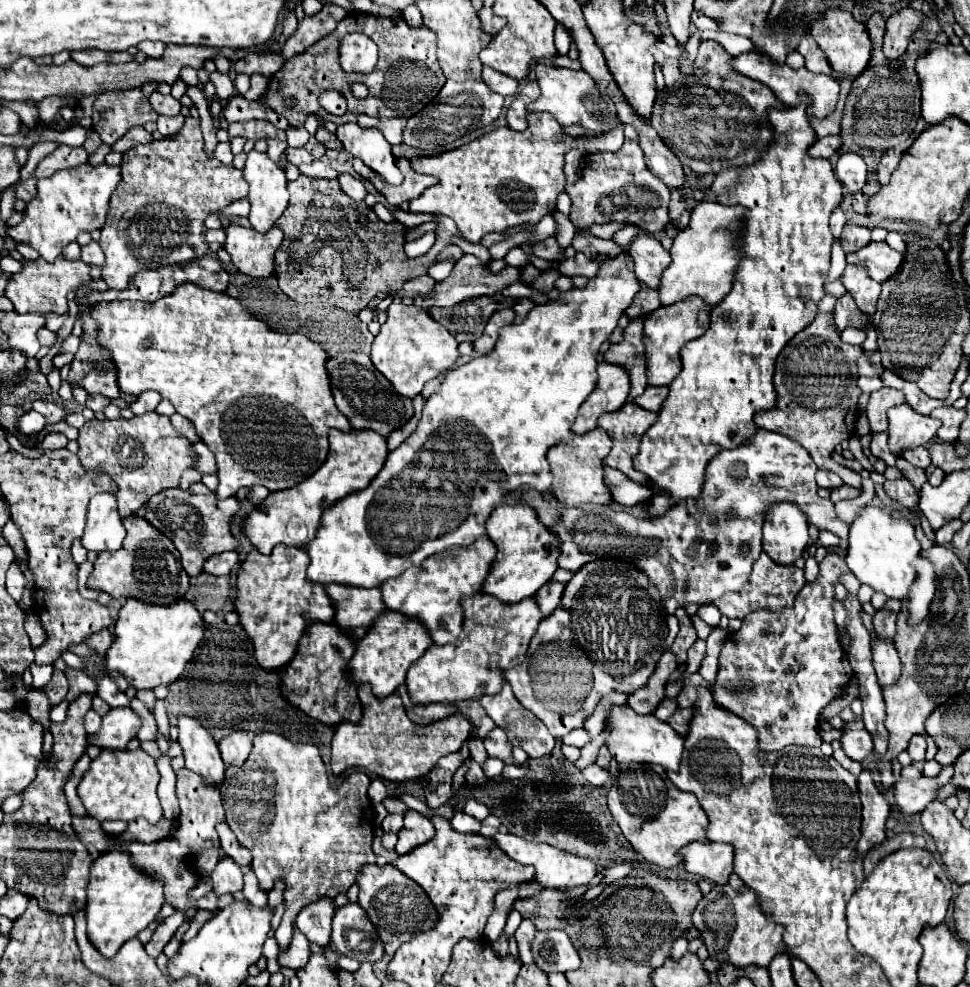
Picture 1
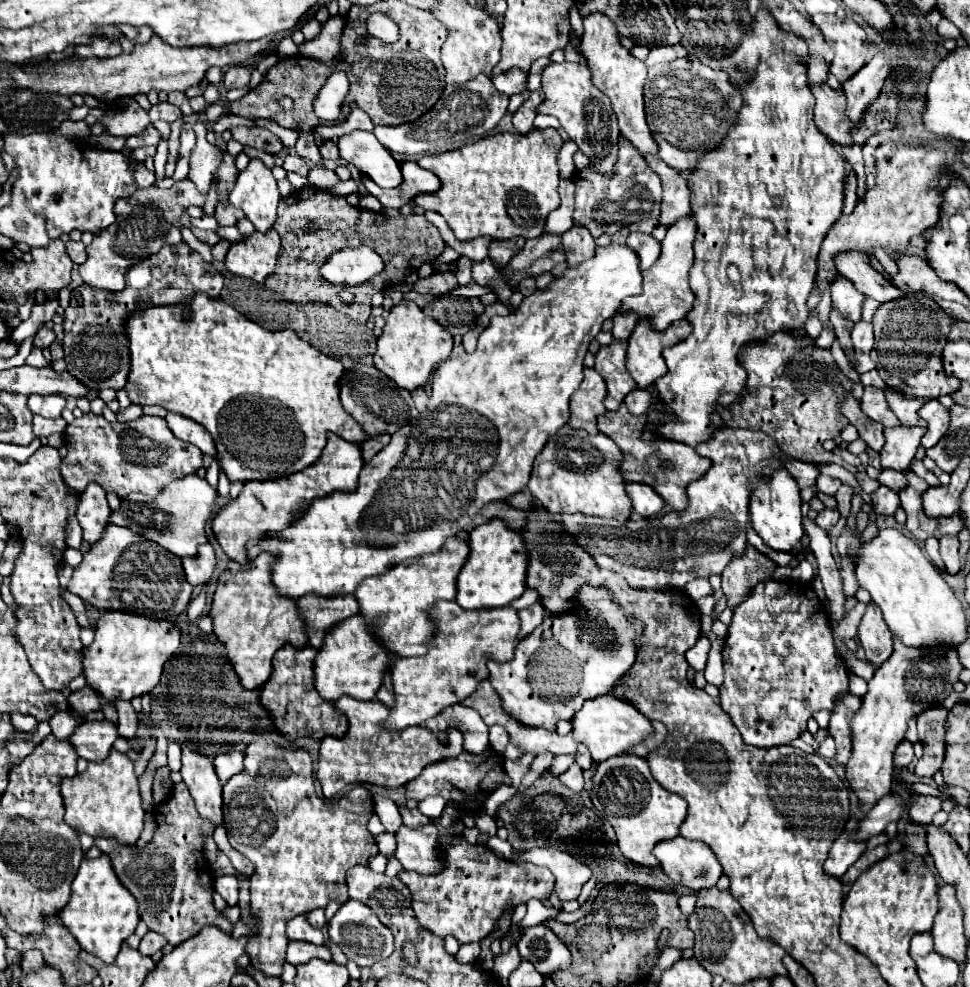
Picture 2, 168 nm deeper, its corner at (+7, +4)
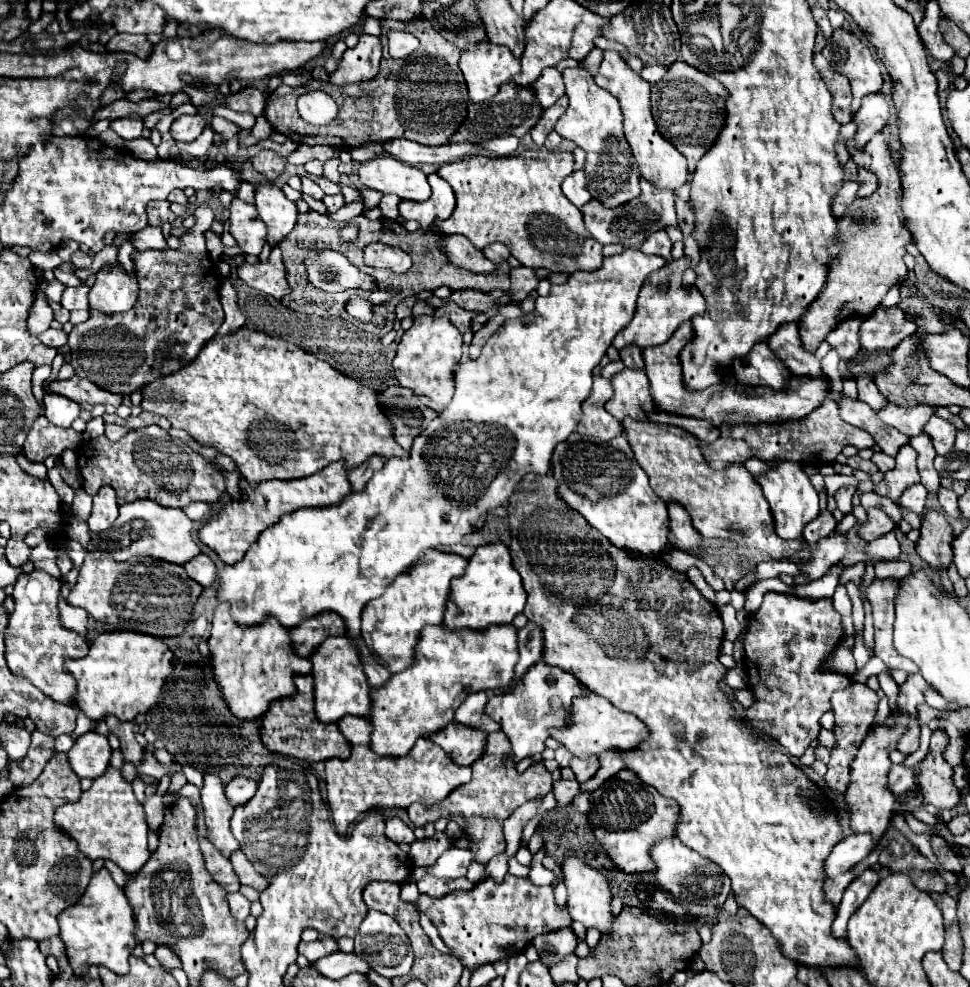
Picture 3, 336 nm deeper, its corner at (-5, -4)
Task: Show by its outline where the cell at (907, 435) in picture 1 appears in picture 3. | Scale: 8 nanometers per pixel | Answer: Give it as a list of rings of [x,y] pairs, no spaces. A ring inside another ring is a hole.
[[[904,444],[896,456],[896,468],[892,472],[886,472],[882,482],[876,484],[874,492],[878,492],[880,496],[886,496],[890,498],[892,502],[898,502],[900,494],[920,482],[920,476],[918,476],[918,468],[916,468],[916,458],[918,454],[914,452],[914,448],[910,444]]]

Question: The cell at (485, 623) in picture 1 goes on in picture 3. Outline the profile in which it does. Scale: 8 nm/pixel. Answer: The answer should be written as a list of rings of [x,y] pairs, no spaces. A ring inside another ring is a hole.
[[[444,624],[422,628],[416,646],[414,666],[400,674],[392,674],[392,678],[386,682],[384,688],[380,690],[372,688],[370,692],[372,712],[368,718],[374,726],[370,740],[372,750],[380,756],[404,756],[414,746],[414,740],[446,728],[446,724],[454,720],[454,706],[460,700],[464,700],[470,692],[510,686],[514,682],[516,662],[518,662],[518,630],[512,624],[490,626],[486,628],[486,632],[470,632],[470,628],[462,628],[458,632],[446,632]]]

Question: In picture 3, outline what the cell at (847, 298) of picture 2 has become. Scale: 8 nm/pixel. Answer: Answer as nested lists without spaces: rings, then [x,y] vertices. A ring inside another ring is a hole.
[[[846,316],[826,336],[828,344],[838,350],[840,358],[852,360],[854,356],[858,356],[860,352],[860,334],[858,332],[860,332],[862,320],[864,316]]]

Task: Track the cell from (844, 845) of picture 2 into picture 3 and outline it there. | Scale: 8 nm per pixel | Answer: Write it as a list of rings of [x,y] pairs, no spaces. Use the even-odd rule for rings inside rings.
[[[848,870],[848,872],[840,874],[840,876],[834,876],[832,880],[826,880],[826,882],[824,882],[826,900],[830,900],[832,904],[838,906],[840,900],[842,900],[842,894],[844,894],[844,890],[846,890],[846,886],[848,886],[852,880],[854,880],[854,870]]]

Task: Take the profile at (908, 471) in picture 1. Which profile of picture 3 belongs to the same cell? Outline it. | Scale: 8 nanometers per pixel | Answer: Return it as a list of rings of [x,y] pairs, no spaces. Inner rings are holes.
[[[926,510],[926,514],[922,516],[922,526],[920,526],[920,540],[916,542],[916,550],[922,556],[924,562],[928,562],[934,570],[940,568],[948,568],[952,562],[952,548],[950,542],[954,542],[954,530],[948,524],[948,520],[944,518],[944,514],[940,514],[938,510]]]

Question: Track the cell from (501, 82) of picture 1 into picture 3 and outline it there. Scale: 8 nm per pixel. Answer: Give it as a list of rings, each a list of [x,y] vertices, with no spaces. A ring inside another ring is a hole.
[[[544,68],[542,76],[528,88],[532,88],[532,92],[534,92],[538,104],[542,104],[542,108],[550,108],[560,96],[564,96],[562,74],[556,68]]]

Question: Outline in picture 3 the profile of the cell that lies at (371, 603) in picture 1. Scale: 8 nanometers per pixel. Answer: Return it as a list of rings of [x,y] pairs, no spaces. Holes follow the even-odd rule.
[[[322,612],[322,616],[312,616],[310,620],[298,624],[298,628],[290,632],[290,638],[296,652],[308,658],[328,636],[342,636],[342,634],[346,634],[342,618],[334,616],[334,612]]]

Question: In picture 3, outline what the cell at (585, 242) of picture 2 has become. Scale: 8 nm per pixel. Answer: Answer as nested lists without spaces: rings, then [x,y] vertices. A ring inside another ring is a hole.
[[[526,152],[526,156],[466,156],[458,162],[442,164],[436,174],[444,178],[454,194],[456,208],[450,218],[436,220],[434,226],[446,234],[462,234],[466,236],[478,250],[486,248],[486,244],[502,242],[510,248],[512,256],[520,260],[520,264],[530,268],[548,268],[550,272],[572,274],[576,270],[598,270],[602,266],[602,244],[598,244],[590,232],[586,232],[583,215],[560,190],[562,180],[572,172],[574,156],[572,152]]]

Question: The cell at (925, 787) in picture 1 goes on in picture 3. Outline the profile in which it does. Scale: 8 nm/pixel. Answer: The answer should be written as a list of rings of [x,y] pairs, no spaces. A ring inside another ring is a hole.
[[[868,832],[846,836],[832,848],[832,852],[828,856],[826,866],[824,866],[826,876],[830,878],[830,876],[850,870],[860,860],[864,860],[872,850],[874,850],[874,838]]]

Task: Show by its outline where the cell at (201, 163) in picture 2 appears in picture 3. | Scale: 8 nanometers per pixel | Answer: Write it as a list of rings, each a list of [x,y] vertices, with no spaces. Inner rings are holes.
[[[200,204],[194,210],[194,216],[196,226],[190,230],[190,234],[180,238],[178,250],[168,248],[132,254],[139,279],[139,292],[137,302],[130,312],[102,316],[100,312],[90,310],[88,320],[72,328],[68,334],[68,346],[72,348],[72,366],[76,376],[98,384],[108,392],[128,396],[160,374],[174,372],[186,360],[194,360],[206,340],[218,332],[220,324],[224,322],[224,312],[218,296],[220,282],[202,236],[204,230],[210,228],[210,224],[204,226],[204,222],[214,222],[214,210],[210,204]],[[174,342],[182,342],[186,346],[184,356],[170,356],[164,364],[164,370],[154,370],[152,364],[156,350],[162,350]]]

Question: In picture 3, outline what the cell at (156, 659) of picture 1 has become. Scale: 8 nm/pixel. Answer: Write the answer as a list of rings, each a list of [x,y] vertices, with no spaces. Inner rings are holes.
[[[114,630],[94,638],[90,652],[80,660],[66,662],[66,670],[78,680],[76,704],[90,720],[96,722],[108,714],[114,714],[118,720],[132,720],[158,702],[162,684],[174,670],[174,652],[162,638]]]

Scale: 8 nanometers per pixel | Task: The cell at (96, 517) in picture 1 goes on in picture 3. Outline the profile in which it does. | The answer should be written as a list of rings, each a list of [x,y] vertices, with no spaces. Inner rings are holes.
[[[102,486],[94,496],[94,506],[88,518],[88,526],[92,532],[106,532],[112,528],[116,518],[118,518],[116,492],[110,486]]]

